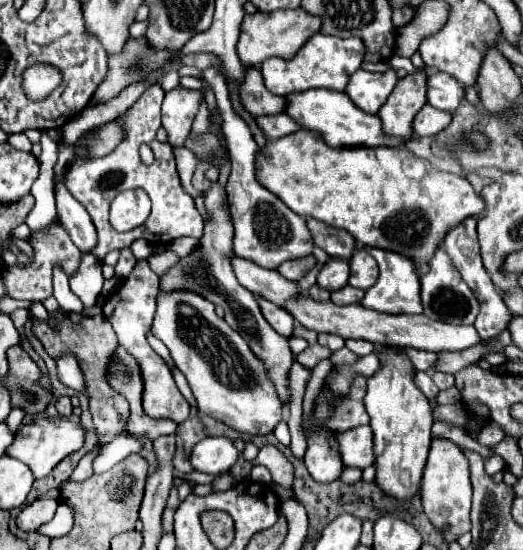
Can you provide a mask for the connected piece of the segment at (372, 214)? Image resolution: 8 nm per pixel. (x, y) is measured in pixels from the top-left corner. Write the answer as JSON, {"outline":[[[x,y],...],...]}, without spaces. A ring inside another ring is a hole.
{"outline":[[[297,131],[293,135],[287,135],[283,139],[273,139],[273,141],[267,141],[267,147],[257,153],[257,179],[271,191],[275,193],[291,211],[295,211],[297,215],[301,217],[315,217],[331,227],[337,227],[337,229],[345,229],[353,235],[353,239],[361,245],[371,245],[371,247],[379,247],[379,249],[387,249],[387,251],[395,251],[395,253],[401,253],[405,257],[409,257],[413,263],[415,263],[415,271],[417,275],[423,275],[423,271],[427,271],[427,259],[431,259],[431,255],[437,251],[437,247],[443,245],[443,237],[447,235],[447,231],[451,231],[451,227],[459,225],[459,221],[467,219],[467,217],[481,217],[483,215],[483,209],[485,209],[485,203],[483,199],[473,191],[471,183],[459,175],[453,175],[453,173],[443,173],[443,171],[437,171],[431,167],[431,163],[415,157],[411,151],[407,149],[397,149],[397,147],[327,147],[327,143],[323,143],[323,139],[319,139],[319,135],[311,135],[311,131]],[[417,165],[421,167],[421,177],[411,177],[409,171],[411,169],[417,169]]]}

